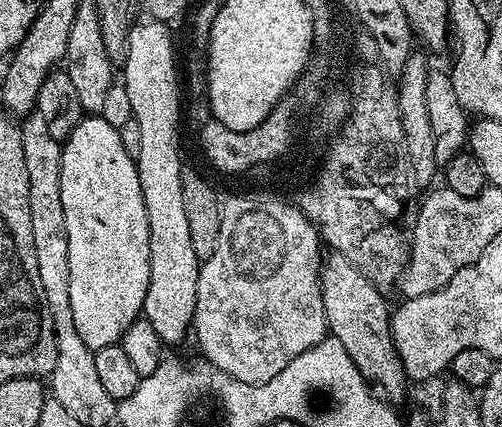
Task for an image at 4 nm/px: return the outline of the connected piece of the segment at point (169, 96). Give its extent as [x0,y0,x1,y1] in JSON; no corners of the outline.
[120,23,200,345]

